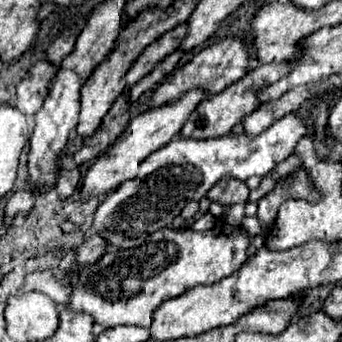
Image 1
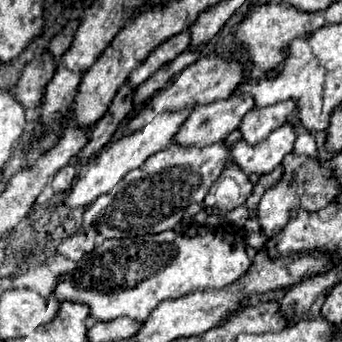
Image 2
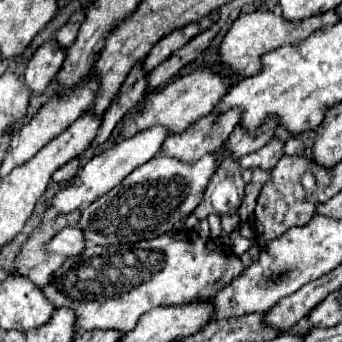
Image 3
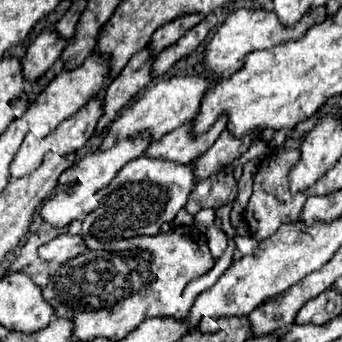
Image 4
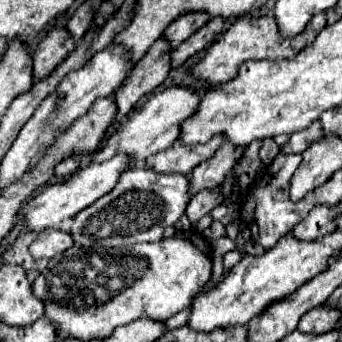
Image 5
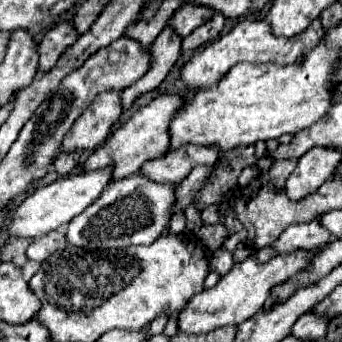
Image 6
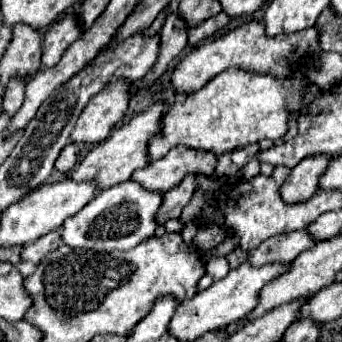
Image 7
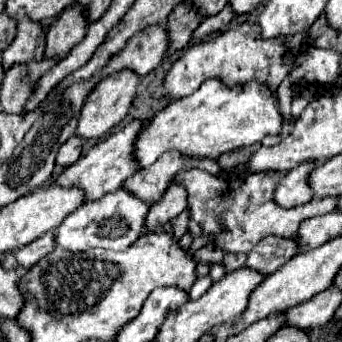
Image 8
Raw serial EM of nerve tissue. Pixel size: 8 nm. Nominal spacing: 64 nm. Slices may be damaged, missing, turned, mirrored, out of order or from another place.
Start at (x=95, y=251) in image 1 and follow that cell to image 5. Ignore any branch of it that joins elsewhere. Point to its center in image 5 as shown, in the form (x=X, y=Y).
(x=54, y=242)

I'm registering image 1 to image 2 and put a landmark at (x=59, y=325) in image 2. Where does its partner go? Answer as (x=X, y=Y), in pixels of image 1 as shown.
(x=57, y=336)

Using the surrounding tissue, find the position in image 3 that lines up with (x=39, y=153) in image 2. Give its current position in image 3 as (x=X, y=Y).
(x=42, y=148)

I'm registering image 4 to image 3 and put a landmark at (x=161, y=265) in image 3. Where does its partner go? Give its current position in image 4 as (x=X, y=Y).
(x=156, y=260)

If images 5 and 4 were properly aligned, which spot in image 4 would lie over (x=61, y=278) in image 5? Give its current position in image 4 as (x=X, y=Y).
(x=66, y=283)

